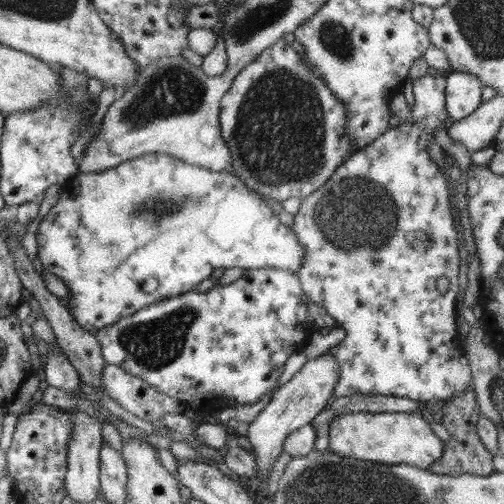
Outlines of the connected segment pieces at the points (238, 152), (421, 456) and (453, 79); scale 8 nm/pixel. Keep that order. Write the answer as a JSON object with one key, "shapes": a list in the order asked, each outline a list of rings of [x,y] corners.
{"shapes":[[[[283,39],[264,50],[234,77],[232,86],[221,98],[220,129],[232,157],[230,170],[261,196],[281,203],[287,198],[306,198],[334,174],[353,142],[345,135],[346,112],[339,98],[328,88],[314,68]]],[[[353,412],[353,413],[340,413],[334,414],[333,419],[329,424],[329,449],[342,457],[356,458],[360,461],[375,461],[384,464],[402,464],[402,462],[408,462],[412,466],[418,466],[420,469],[430,468],[430,464],[434,464],[438,458],[442,458],[444,450],[444,441],[440,439],[432,429],[430,424],[426,420],[422,419],[421,412],[395,412],[395,413],[367,413],[367,412]]],[[[451,71],[446,76],[445,101],[449,121],[467,118],[481,102],[484,88],[481,80],[473,74]]]]}

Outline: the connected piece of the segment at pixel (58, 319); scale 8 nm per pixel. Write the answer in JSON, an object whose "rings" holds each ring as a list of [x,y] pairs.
{"rings":[[[14,239],[9,242],[9,250],[12,252],[12,257],[16,259],[15,269],[22,281],[23,288],[26,288],[27,294],[33,295],[33,297],[38,300],[38,304],[40,304],[40,308],[42,308],[48,324],[52,327],[61,352],[72,363],[72,366],[79,374],[79,379],[83,380],[88,386],[102,386],[102,371],[105,360],[101,353],[100,343],[97,341],[95,335],[90,334],[87,330],[79,326],[78,322],[76,322],[70,314],[67,305],[62,305],[57,297],[44,286],[43,278],[38,275],[31,261],[27,258],[26,251],[22,244]]]}

